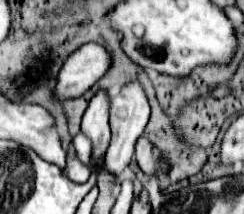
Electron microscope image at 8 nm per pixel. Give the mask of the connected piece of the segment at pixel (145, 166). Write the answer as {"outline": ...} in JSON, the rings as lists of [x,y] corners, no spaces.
{"outline":[[[138,138],[136,150],[134,150],[134,160],[138,162],[140,170],[142,172],[148,172],[148,174],[156,174],[156,172],[168,168],[162,160],[158,160],[154,156],[154,148],[152,148],[152,144],[146,142],[146,138]]]}

